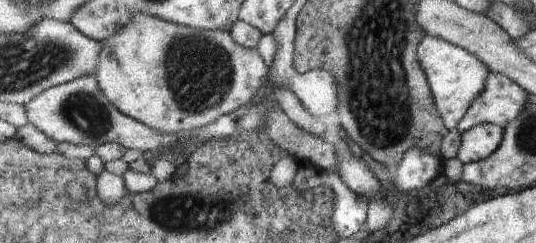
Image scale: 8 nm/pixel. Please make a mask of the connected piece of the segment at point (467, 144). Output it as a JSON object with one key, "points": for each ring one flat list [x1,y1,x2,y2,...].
{"points":[[490,123,463,133,457,160,465,165,490,158,502,146,505,134,503,127]]}

